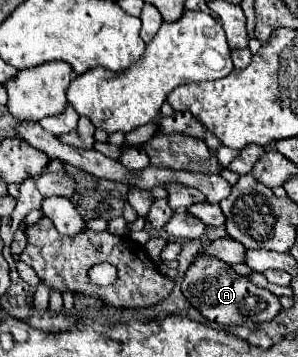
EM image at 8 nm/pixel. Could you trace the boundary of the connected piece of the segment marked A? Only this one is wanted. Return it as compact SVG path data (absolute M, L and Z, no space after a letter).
M198 255L186 271L182 293L208 321L220 325L260 325L272 321L272 317L282 309L274 293L252 285L246 277L232 273L224 261L206 255Z

